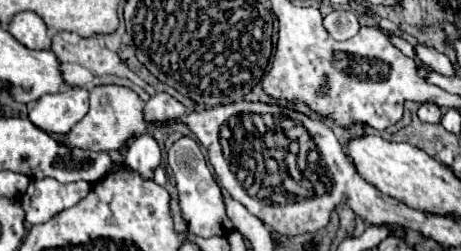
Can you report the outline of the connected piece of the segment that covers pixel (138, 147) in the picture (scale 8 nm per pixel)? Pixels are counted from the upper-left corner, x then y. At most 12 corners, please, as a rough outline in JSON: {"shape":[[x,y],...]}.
{"shape":[[150,134],[128,148],[124,166],[154,178],[162,154]]}

